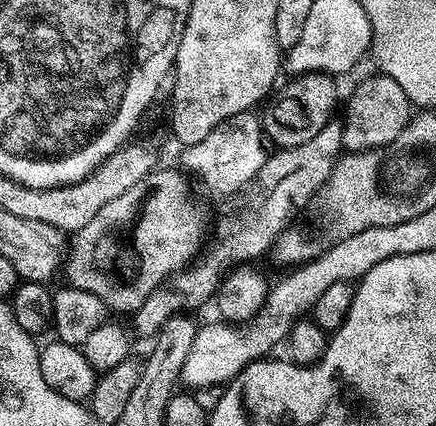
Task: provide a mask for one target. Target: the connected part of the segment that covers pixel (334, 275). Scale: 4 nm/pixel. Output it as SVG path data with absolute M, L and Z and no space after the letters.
M321 252L308 261L299 264L295 273L290 273L276 285L269 286L262 309L250 321L242 324L203 324L196 335L196 343L192 343L192 351L188 351L188 359L184 359L181 384L194 391L206 389L209 385L225 386L244 367L254 361L269 358L273 354L270 352L287 340L294 322L300 315L313 310L314 304L328 287L344 281L357 282L368 275L368 271L372 271L372 267L376 267L378 263L378 259L372 263L352 263L352 259L326 259Z

